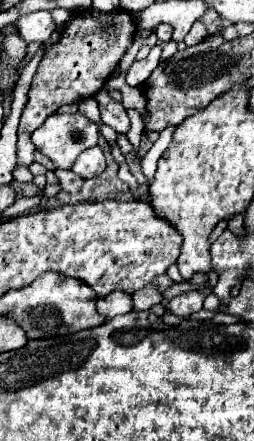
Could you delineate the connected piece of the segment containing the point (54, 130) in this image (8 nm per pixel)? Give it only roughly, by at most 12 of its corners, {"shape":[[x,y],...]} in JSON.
{"shape":[[52,114],[32,132],[56,168],[96,146],[84,114]]}

